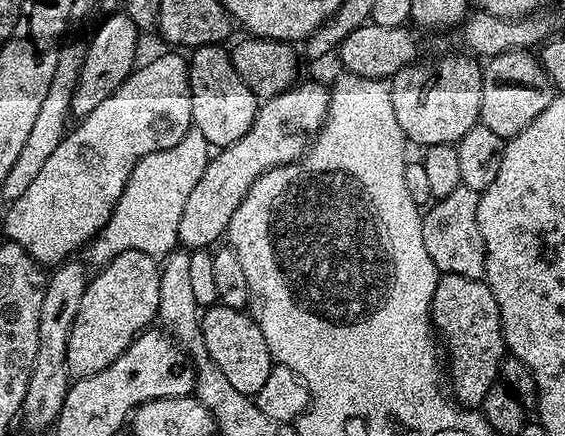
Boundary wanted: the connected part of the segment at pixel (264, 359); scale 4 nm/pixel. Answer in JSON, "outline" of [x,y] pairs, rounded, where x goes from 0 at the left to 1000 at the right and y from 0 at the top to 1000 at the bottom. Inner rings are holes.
{"outline":[[[389,697],[368,704],[356,725],[356,759],[359,761],[359,789],[366,798],[370,821],[388,844],[388,853],[395,853],[395,862],[402,862],[409,890],[416,890],[416,899],[425,904],[451,908],[458,899],[458,890],[465,890],[465,872],[473,872],[487,833],[473,798],[473,780],[465,780],[465,761],[455,736],[450,734],[446,718],[402,706]]]}

